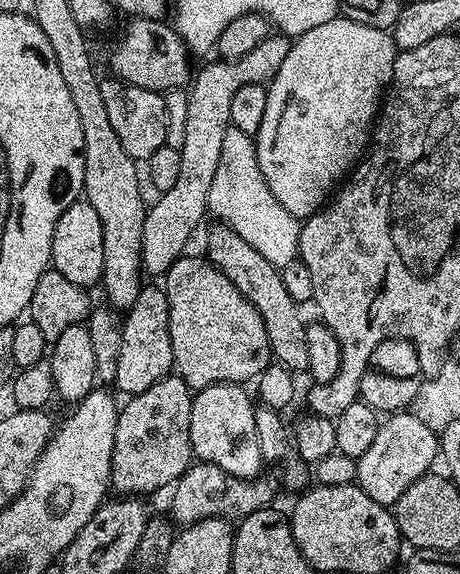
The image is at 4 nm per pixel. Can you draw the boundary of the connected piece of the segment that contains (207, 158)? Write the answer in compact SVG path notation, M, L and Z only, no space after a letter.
M269 34L254 50L242 54L237 60L213 59L213 64L208 64L204 69L195 73L190 87L187 89L188 105L186 106L186 142L180 149L182 158L182 171L178 173L178 182L170 186L168 192L163 193L160 200L151 201L150 207L144 213L142 226L142 268L156 278L163 277L170 266L181 256L185 255L188 239L196 232L196 227L203 222L204 216L209 215L208 199L210 186L214 186L214 173L218 171L218 158L222 158L222 138L226 138L226 130L231 125L231 99L242 86L251 84L267 85L278 74L282 62L286 62L286 54L290 47L289 37L283 34Z

